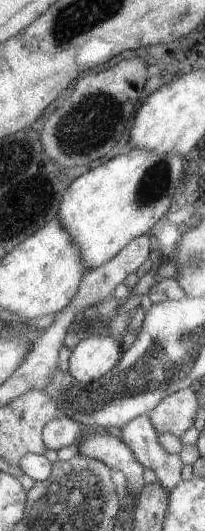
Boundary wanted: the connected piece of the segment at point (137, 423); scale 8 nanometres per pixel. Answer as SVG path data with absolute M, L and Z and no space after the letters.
M147 414L133 418L121 429L122 440L137 459L152 469L163 487L171 493L183 480L185 465L180 454L169 454L159 441L160 435Z

